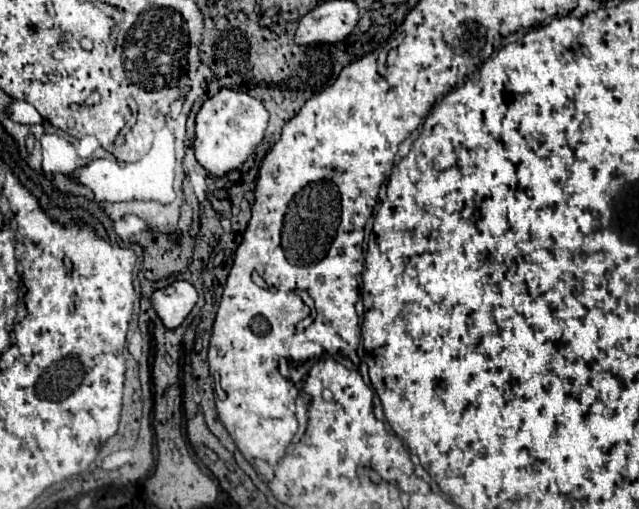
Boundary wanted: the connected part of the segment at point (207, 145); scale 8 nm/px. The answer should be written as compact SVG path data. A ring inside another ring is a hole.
M220 88L210 96L196 114L196 138L194 138L194 156L212 176L222 178L224 174L240 168L256 146L264 138L268 126L268 110L258 98L242 90Z

